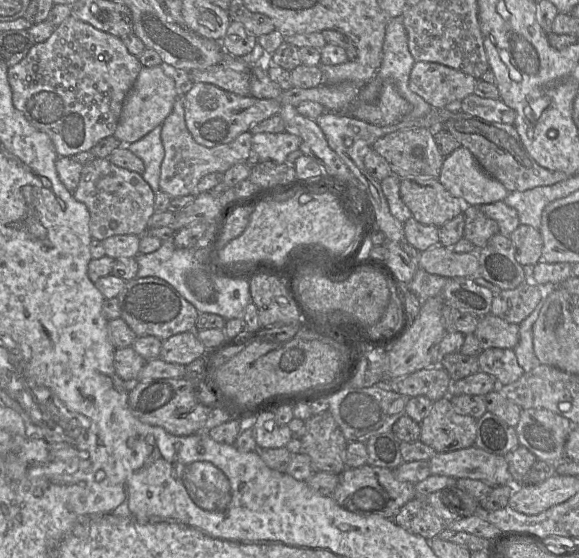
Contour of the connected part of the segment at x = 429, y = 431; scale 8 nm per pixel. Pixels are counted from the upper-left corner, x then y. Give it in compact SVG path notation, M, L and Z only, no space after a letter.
M449 396L433 402L420 427L419 440L439 453L475 445L477 420L458 410Z

